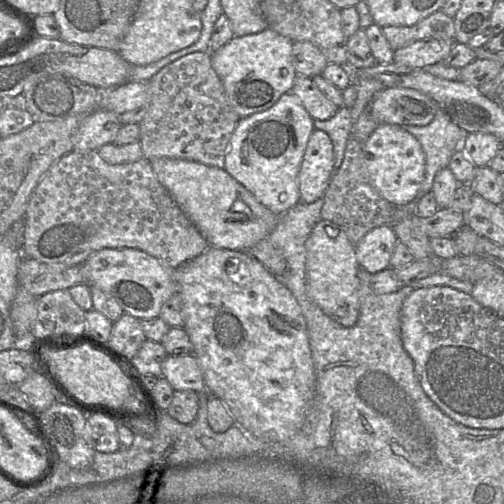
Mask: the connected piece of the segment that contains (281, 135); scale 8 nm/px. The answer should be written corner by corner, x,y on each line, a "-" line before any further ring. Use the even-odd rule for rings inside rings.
292,92
284,93
267,110
241,117
238,120
225,155
224,169
251,192
262,205
281,216
300,202
298,174
308,140
314,129
314,119
297,96

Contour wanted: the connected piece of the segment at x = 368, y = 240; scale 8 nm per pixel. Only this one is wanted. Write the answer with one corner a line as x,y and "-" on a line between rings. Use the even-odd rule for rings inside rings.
386,224
373,228
356,245
359,266
371,274
388,268
397,242
392,225

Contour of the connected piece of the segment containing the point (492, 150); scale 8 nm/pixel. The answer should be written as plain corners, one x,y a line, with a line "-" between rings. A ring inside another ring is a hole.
483,132
467,134
461,143
461,150
475,167
488,166
501,147
496,136

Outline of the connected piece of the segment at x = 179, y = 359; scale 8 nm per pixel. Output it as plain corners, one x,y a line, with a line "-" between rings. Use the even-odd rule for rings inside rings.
193,354
168,355
162,363
162,377
176,390
206,390
202,370

